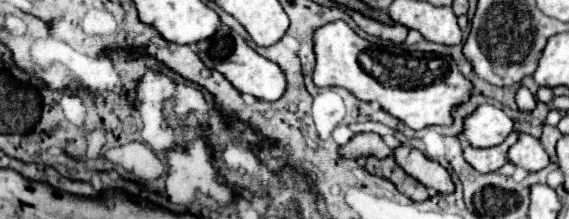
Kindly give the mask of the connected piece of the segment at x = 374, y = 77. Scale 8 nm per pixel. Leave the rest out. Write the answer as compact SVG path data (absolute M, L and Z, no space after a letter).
M332 21L314 33L314 51L316 51L316 69L314 85L328 87L340 85L354 93L362 101L378 101L384 111L404 121L410 129L424 129L428 125L452 125L452 109L470 99L472 83L460 73L452 55L420 53L420 51L402 51L390 53L384 47L372 45L370 41L356 35L344 21Z

